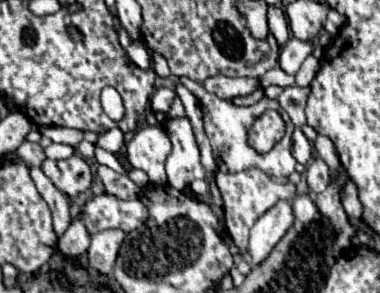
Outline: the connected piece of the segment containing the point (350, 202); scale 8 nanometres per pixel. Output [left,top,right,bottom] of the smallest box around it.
[343,181,363,219]

